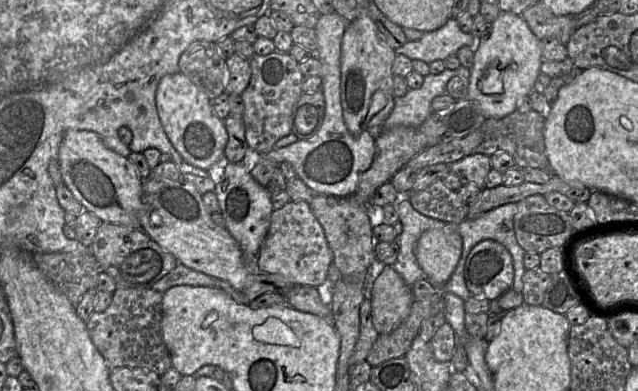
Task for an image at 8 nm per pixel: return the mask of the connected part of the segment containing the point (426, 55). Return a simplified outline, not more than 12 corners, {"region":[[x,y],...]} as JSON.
{"region":[[452,17],[395,52],[430,64],[475,48]]}

